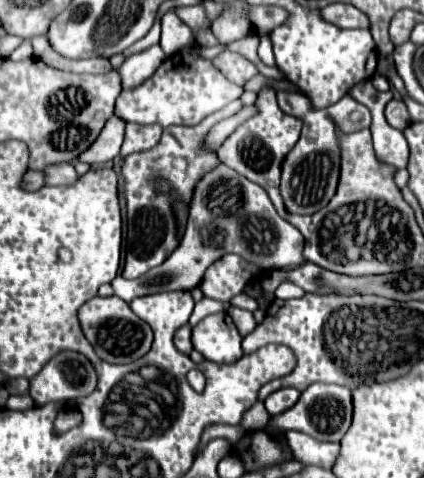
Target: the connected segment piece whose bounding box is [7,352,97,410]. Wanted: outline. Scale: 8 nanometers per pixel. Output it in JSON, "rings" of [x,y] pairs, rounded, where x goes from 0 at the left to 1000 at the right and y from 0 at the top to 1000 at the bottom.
{"rings":[[[139,736],[130,741],[92,782],[83,782],[83,791],[73,791],[68,799],[68,824],[54,828],[21,828],[17,837],[17,854],[26,858],[64,858],[87,849],[101,849],[111,841],[139,841],[139,837],[172,837],[172,833],[191,833],[205,828],[224,816],[229,803],[229,782],[224,770],[215,766],[215,757],[186,741],[186,736]]]}

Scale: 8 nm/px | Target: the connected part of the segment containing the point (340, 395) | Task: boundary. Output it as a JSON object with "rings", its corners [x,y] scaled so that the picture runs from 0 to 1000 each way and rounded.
{"rings":[[[733,803],[710,833],[700,837],[700,845],[682,858],[672,858],[658,870],[644,870],[644,887],[658,900],[700,900],[715,908],[738,912],[743,921],[757,925],[800,925],[818,895],[828,891],[828,862],[833,862],[833,845],[828,845],[828,816],[814,808],[795,808],[795,803]]]}

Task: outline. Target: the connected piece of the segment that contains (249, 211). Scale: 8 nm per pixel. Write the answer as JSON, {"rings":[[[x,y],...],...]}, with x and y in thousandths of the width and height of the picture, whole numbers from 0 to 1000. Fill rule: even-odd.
{"rings":[[[521,343],[488,360],[460,385],[446,427],[441,481],[417,523],[380,556],[351,565],[333,582],[300,586],[290,577],[276,577],[262,598],[271,615],[295,632],[309,632],[323,619],[394,607],[450,607],[469,598],[493,552],[502,552],[502,544],[517,544],[531,531],[559,531],[587,552],[601,552],[630,569],[719,552],[715,510],[715,490],[649,444],[630,402],[616,389],[587,381],[578,368]]]}

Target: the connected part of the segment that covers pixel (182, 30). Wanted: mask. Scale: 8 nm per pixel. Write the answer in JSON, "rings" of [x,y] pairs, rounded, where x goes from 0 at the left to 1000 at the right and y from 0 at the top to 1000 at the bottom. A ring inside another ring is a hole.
{"rings":[[[399,21],[384,33],[384,67],[380,67],[380,100],[394,117],[408,117],[446,96],[455,84],[455,67],[439,50],[432,50],[408,21]]]}

